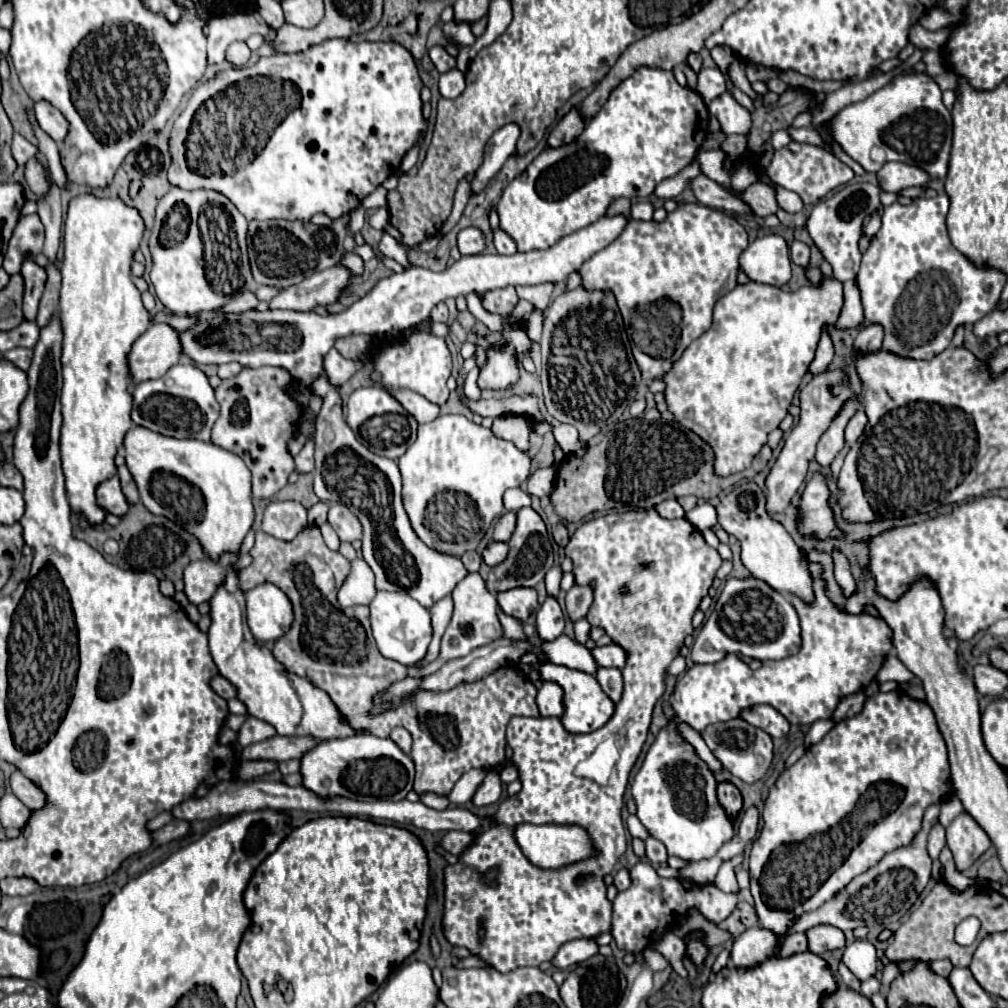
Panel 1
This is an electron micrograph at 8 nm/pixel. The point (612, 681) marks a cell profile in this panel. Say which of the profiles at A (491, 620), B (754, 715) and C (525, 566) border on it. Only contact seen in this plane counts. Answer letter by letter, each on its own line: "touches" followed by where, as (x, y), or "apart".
A: apart
B: apart
C: apart

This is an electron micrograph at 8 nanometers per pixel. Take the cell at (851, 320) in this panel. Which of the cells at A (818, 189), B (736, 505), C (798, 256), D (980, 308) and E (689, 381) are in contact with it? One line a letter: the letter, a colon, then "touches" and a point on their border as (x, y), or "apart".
A: apart
B: apart
C: apart
D: touches (860, 298)
E: touches (843, 303)

